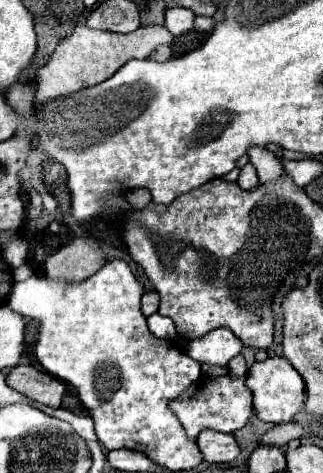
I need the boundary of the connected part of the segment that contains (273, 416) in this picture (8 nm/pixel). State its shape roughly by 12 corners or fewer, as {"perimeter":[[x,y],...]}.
{"perimeter":[[284,357],[254,363],[246,375],[254,413],[290,423],[306,391]]}

